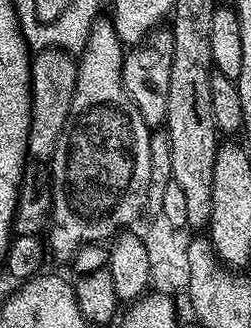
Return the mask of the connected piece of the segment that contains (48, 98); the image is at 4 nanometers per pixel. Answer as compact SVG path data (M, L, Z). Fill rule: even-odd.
M40 50L30 63L32 116L29 126L29 148L31 157L49 159L58 146L60 136L65 133L71 112L72 96L75 95L78 79L78 64L73 53L60 50Z

